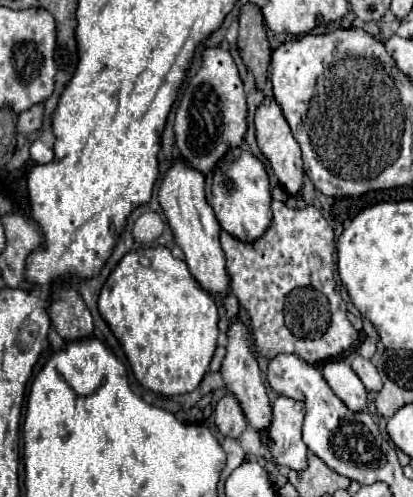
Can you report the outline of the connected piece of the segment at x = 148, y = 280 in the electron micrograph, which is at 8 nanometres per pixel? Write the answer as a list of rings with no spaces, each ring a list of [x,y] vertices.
[[[146,247],[124,255],[100,291],[98,311],[118,337],[142,387],[162,395],[182,395],[200,385],[216,349],[218,309],[170,249]]]

